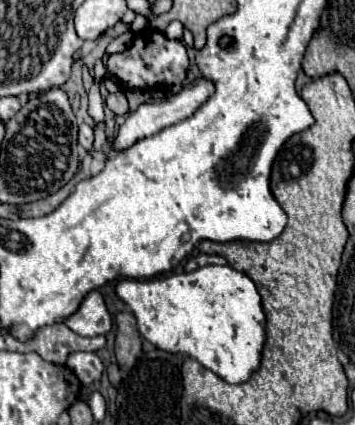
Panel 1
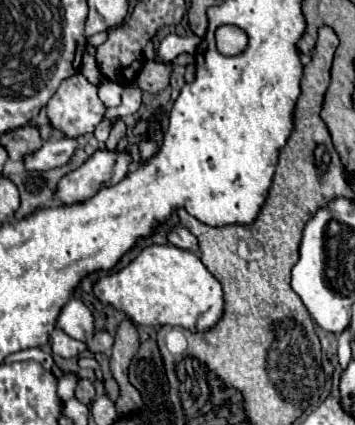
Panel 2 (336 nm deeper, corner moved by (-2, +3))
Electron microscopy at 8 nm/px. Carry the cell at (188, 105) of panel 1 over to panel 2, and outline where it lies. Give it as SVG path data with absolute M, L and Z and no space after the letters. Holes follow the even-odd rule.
M98 149L84 165L80 165L78 169L70 171L68 175L64 175L56 187L56 197L62 199L62 203L78 203L84 201L88 197L92 197L94 193L98 193L102 187L110 187L120 183L126 175L128 175L128 167L132 163L132 155L128 151L110 151L110 149Z

